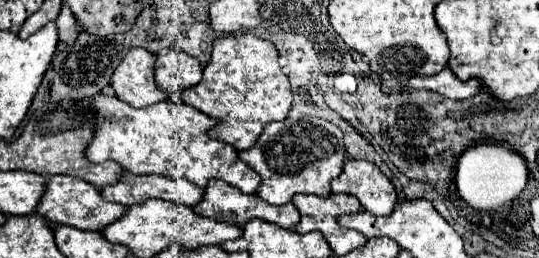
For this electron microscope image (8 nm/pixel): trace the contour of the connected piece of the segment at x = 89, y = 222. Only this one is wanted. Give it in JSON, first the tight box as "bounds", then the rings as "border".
{"bounds":[36,175,126,231],"border":[[[48,175],[46,191],[38,201],[36,213],[52,223],[62,223],[62,225],[70,225],[86,231],[100,231],[102,227],[106,227],[106,223],[112,223],[114,219],[118,219],[118,215],[122,215],[124,209],[126,207],[120,203],[110,203],[102,199],[100,191],[94,185],[86,183],[84,179],[76,179],[68,175]]]}

